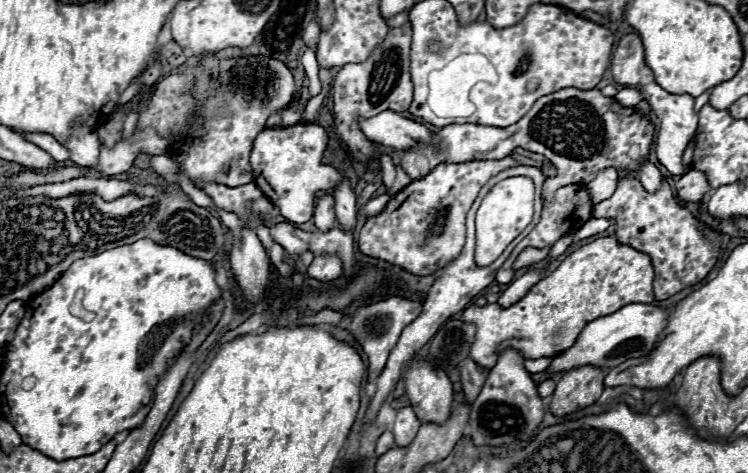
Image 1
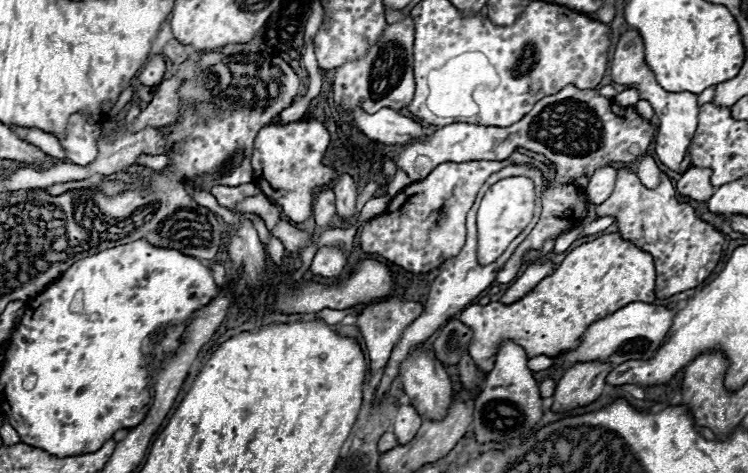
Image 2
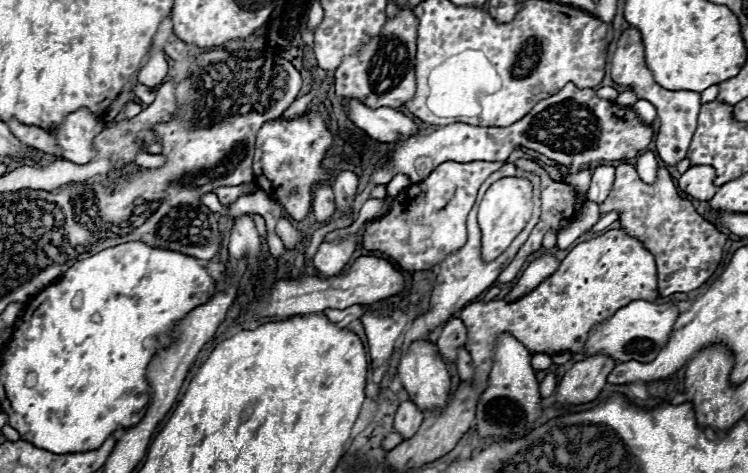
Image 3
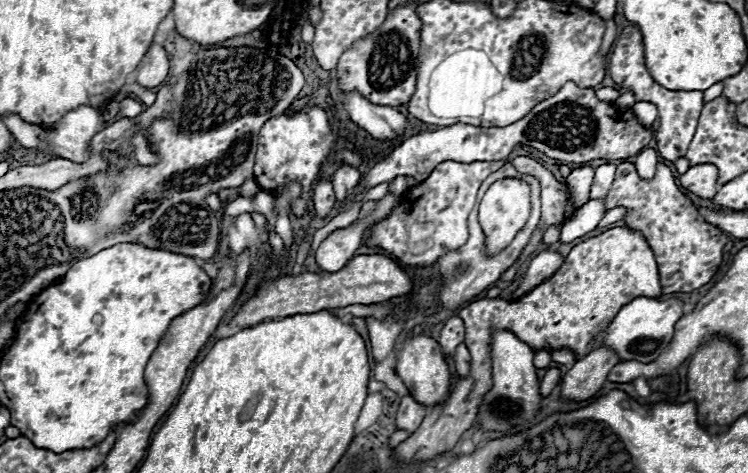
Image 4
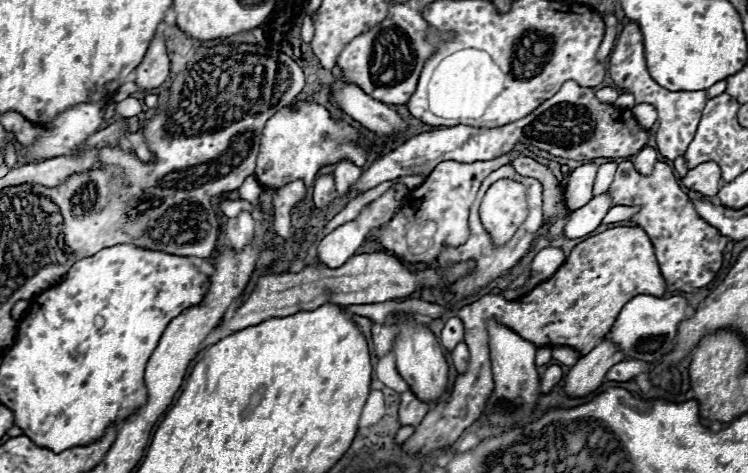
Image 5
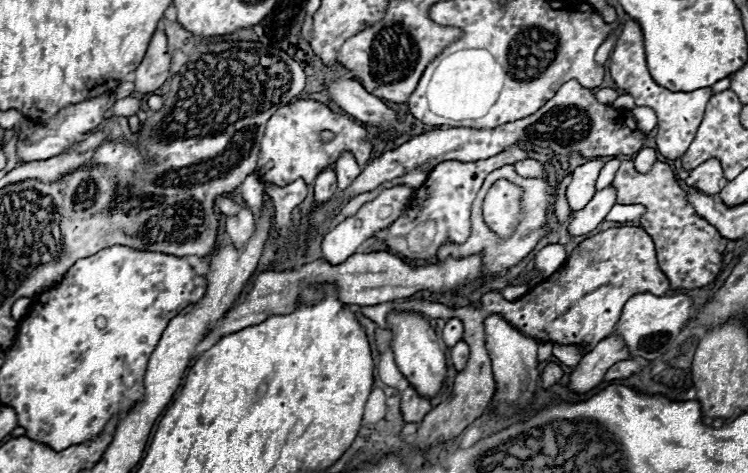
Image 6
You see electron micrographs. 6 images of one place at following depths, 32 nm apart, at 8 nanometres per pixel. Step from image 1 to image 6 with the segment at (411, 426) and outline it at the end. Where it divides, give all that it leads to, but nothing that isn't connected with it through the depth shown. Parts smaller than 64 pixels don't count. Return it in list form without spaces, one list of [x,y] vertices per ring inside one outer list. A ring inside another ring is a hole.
[[[412,386],[402,392],[400,408],[402,408],[402,416],[406,422],[420,422],[432,410],[430,398],[420,396]]]

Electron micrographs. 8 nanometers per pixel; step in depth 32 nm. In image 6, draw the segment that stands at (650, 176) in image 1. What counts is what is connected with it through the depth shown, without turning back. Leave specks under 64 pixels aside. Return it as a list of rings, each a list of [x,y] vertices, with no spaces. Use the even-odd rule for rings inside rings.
[[[642,148],[634,158],[634,166],[642,174],[646,174],[654,162],[656,162],[656,150],[654,148]]]

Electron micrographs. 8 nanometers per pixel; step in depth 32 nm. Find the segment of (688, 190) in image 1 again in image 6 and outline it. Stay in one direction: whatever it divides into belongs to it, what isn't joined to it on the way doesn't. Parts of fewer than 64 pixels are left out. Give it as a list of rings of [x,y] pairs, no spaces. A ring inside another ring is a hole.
[[[710,158],[706,162],[702,162],[698,168],[694,168],[690,172],[690,176],[686,178],[688,186],[694,188],[702,188],[702,192],[710,192],[710,194],[718,194],[720,188],[720,180],[724,178],[722,172],[722,164],[718,158]]]

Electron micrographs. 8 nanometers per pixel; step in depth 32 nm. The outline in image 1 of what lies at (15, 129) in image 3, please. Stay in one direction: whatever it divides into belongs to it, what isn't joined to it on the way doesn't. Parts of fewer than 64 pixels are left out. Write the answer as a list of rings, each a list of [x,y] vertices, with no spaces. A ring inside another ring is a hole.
[[[18,132],[24,140],[28,140],[28,142],[32,142],[32,144],[36,144],[38,148],[42,148],[42,150],[46,150],[54,160],[58,160],[58,162],[64,162],[64,160],[68,160],[68,150],[54,138],[54,136],[50,136],[50,134],[42,134],[42,132]]]

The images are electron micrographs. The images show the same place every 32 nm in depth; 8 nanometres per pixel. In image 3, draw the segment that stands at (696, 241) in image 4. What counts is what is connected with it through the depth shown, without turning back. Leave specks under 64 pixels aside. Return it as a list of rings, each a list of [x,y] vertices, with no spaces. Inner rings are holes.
[[[620,164],[616,168],[614,188],[602,202],[602,212],[620,210],[622,228],[630,236],[638,236],[644,246],[654,254],[658,266],[658,292],[670,296],[674,292],[690,292],[708,282],[722,260],[722,248],[728,240],[714,224],[706,222],[692,202],[680,194],[668,168],[660,166],[654,184],[646,184],[638,178],[632,164]]]

